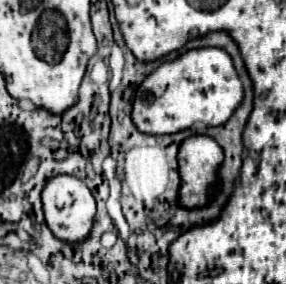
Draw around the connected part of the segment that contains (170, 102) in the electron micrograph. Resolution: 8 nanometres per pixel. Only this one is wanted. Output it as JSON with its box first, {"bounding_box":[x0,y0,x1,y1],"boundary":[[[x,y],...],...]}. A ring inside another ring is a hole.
{"bounding_box":[134,48,242,134],"boundary":[[[198,48],[182,54],[180,58],[172,62],[164,62],[158,70],[154,70],[138,88],[134,98],[134,124],[140,132],[146,134],[172,134],[186,128],[192,128],[194,124],[202,122],[204,126],[220,126],[224,124],[236,106],[242,102],[242,82],[232,66],[232,58],[220,50],[220,48]]]}

